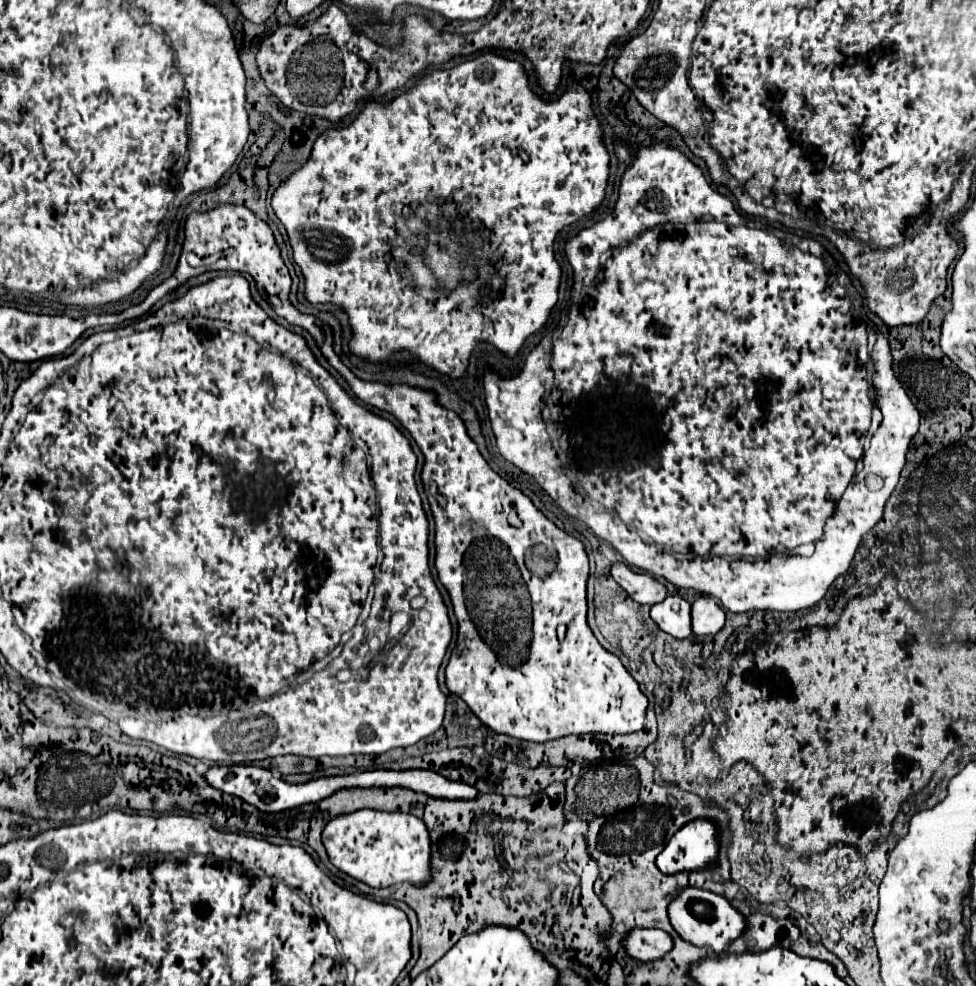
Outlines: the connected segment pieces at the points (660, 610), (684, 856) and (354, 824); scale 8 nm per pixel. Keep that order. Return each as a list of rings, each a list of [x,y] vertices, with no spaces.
[[[668,596],[666,602],[654,604],[650,610],[652,620],[670,636],[684,640],[692,634],[690,628],[690,604],[680,596]]]
[[[696,818],[682,826],[658,854],[656,866],[662,874],[694,872],[716,866],[720,830],[710,818]]]
[[[356,810],[332,818],[322,832],[322,844],[330,862],[348,876],[372,886],[388,888],[398,882],[408,882],[422,888],[432,878],[432,840],[426,824],[414,814]]]

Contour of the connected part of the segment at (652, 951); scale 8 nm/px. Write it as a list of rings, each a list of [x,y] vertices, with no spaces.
[[[638,928],[626,936],[624,946],[632,958],[642,962],[656,962],[674,948],[674,942],[672,936],[664,930]]]

